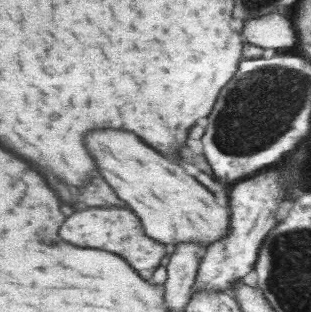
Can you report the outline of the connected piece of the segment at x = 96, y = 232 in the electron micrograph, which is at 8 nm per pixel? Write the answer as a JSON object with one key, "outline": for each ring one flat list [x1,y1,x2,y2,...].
{"outline":[[129,207,89,208,89,210,75,212,65,222,65,228,61,228,61,236,65,236,69,244,77,244,81,248,99,248,123,256,145,280,151,280,163,256,169,254,165,244,153,240,153,237,145,232,140,216,137,216,137,213]]}

